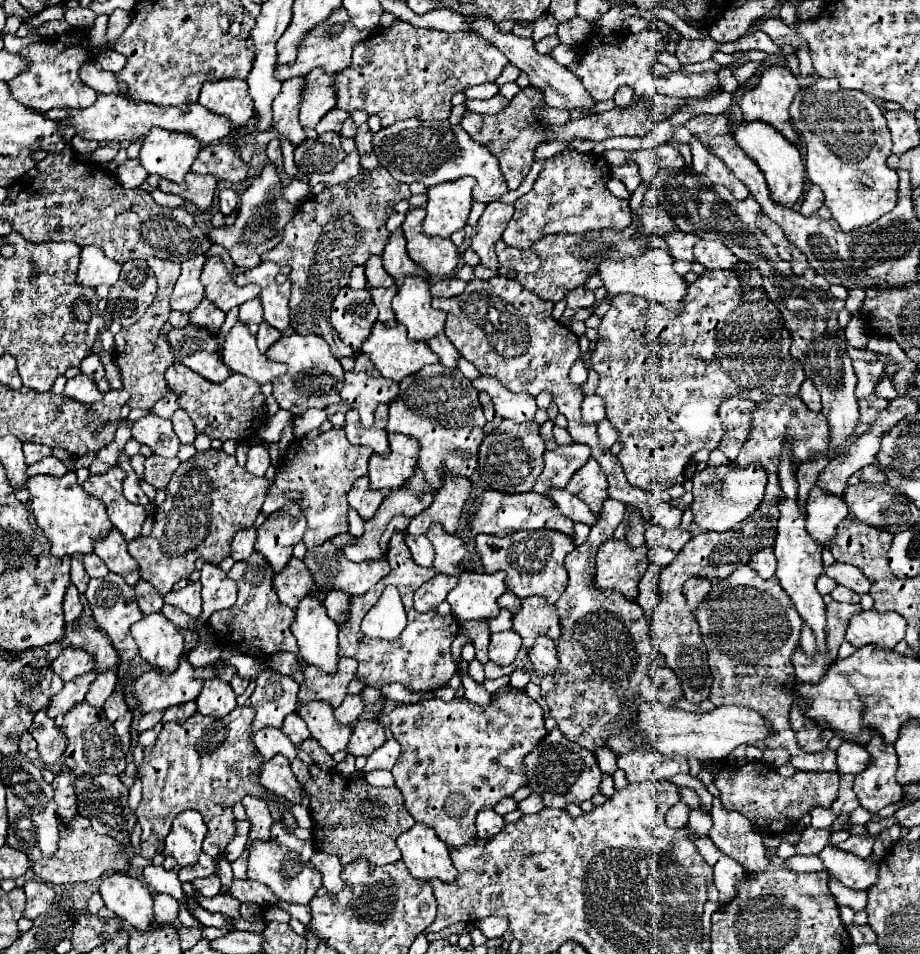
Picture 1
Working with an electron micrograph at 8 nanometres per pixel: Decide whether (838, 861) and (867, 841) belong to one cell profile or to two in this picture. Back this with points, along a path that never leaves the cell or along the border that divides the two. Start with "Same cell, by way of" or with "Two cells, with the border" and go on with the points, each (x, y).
Two cells, with the border (838, 847), (840, 848), (840, 850), (843, 850), (844, 852), (851, 852), (852, 854), (859, 856), (860, 858), (868, 858), (868, 856), (873, 855)

